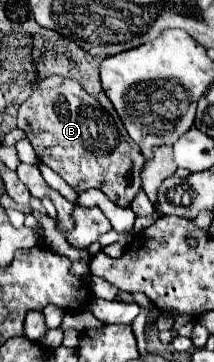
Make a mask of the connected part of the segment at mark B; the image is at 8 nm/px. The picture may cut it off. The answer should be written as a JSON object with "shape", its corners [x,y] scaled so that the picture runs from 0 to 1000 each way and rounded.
{"shape":[[[276,207],[201,218],[145,268],[89,296],[79,351],[126,367],[173,434],[285,483],[360,533],[444,517],[537,566],[603,572],[631,528],[650,528],[650,472],[678,445],[668,428],[612,406],[528,323],[360,224]]]}

